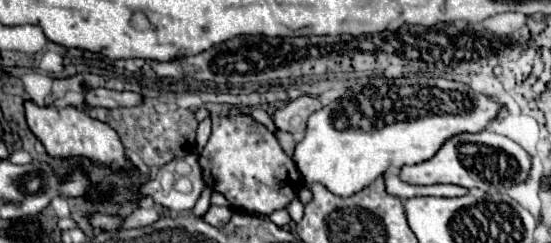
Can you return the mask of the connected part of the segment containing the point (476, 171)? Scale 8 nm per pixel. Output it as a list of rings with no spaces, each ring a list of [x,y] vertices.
[[[461,133],[449,139],[433,159],[409,165],[401,169],[401,179],[411,185],[437,185],[437,183],[453,183],[467,189],[481,189],[489,193],[489,185],[497,189],[509,189],[513,185],[529,181],[531,171],[531,155],[513,139],[493,133]]]

